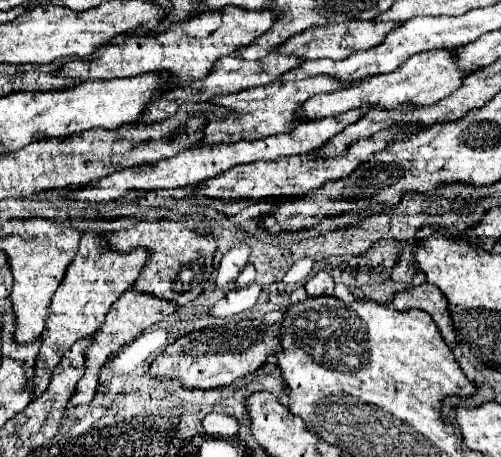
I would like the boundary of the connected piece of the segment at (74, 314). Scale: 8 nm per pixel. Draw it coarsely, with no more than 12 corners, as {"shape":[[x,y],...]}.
{"shape":[[82,233],[54,293],[36,395],[64,351],[102,327],[134,285],[146,249]]}

